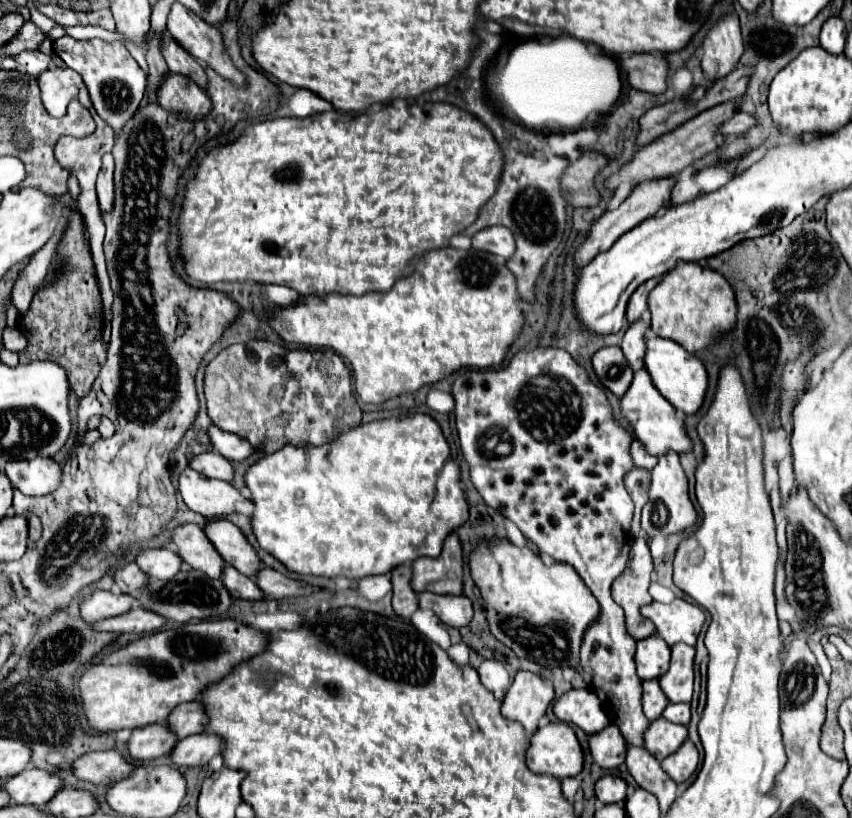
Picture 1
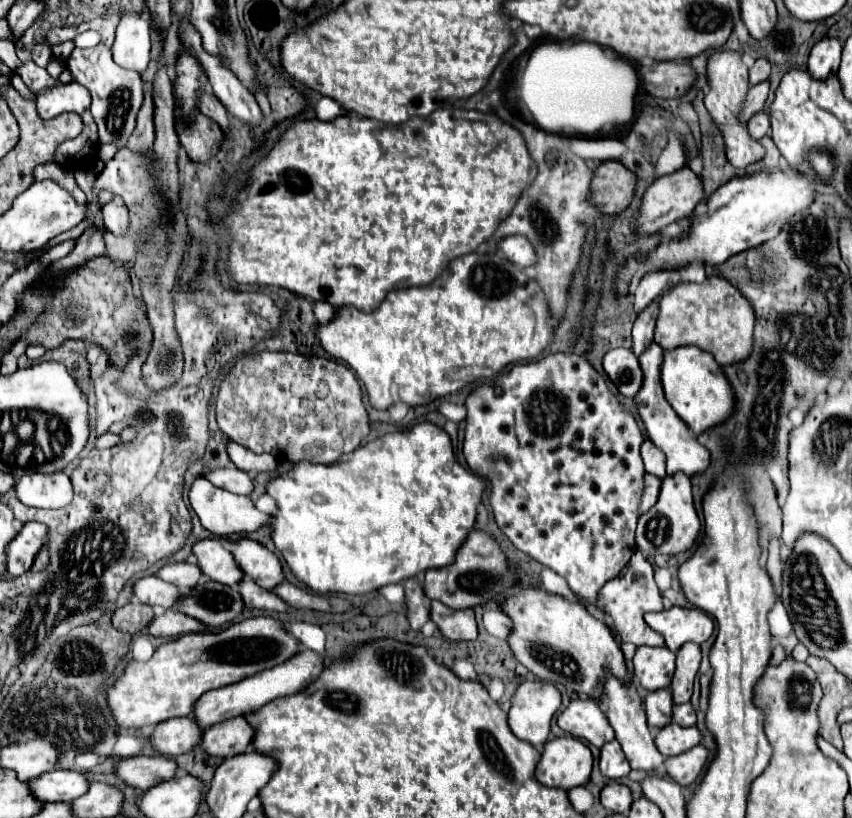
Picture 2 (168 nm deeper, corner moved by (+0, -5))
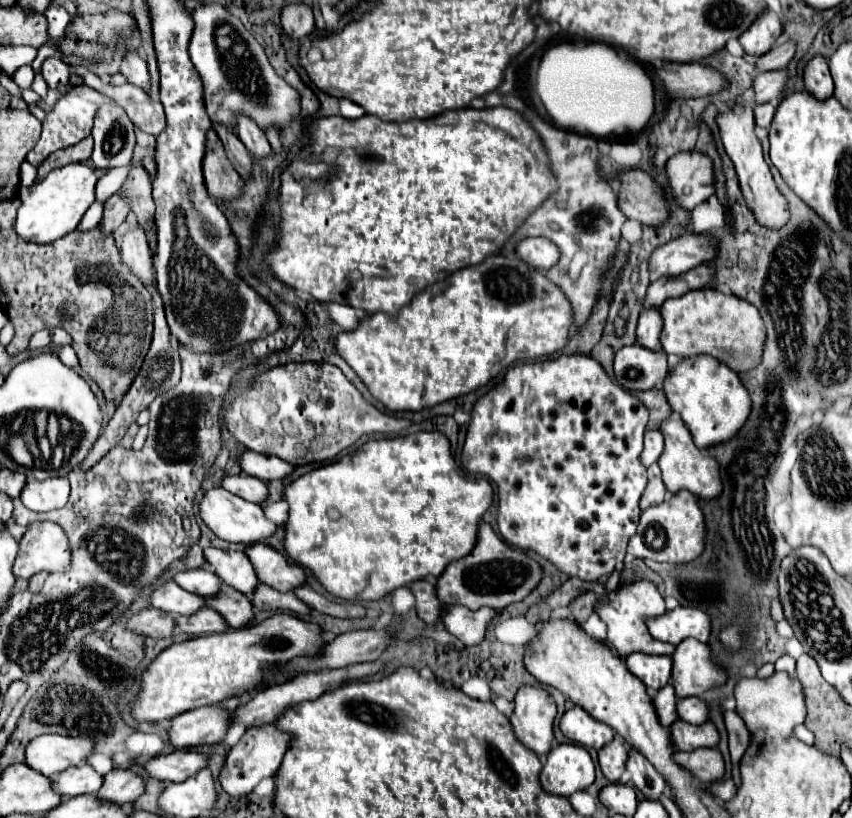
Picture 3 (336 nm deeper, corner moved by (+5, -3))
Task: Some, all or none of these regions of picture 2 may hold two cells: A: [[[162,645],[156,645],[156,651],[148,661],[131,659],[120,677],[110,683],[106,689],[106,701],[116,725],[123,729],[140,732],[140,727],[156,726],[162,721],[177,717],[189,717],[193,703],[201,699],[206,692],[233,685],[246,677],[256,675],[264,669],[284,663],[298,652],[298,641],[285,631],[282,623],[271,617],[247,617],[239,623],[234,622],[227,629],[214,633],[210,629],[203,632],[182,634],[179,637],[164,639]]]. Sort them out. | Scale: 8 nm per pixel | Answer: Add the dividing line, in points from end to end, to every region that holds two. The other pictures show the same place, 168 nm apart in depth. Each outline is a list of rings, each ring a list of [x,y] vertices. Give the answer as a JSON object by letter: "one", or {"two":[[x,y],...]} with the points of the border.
{"A":"one"}

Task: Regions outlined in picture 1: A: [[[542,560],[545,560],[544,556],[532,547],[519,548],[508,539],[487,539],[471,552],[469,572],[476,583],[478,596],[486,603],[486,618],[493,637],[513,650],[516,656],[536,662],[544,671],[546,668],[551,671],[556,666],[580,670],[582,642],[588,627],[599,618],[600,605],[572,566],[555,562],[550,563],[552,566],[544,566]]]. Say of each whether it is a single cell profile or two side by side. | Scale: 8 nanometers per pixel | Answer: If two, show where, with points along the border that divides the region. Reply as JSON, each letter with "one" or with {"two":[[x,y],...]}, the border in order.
{"A":"one"}

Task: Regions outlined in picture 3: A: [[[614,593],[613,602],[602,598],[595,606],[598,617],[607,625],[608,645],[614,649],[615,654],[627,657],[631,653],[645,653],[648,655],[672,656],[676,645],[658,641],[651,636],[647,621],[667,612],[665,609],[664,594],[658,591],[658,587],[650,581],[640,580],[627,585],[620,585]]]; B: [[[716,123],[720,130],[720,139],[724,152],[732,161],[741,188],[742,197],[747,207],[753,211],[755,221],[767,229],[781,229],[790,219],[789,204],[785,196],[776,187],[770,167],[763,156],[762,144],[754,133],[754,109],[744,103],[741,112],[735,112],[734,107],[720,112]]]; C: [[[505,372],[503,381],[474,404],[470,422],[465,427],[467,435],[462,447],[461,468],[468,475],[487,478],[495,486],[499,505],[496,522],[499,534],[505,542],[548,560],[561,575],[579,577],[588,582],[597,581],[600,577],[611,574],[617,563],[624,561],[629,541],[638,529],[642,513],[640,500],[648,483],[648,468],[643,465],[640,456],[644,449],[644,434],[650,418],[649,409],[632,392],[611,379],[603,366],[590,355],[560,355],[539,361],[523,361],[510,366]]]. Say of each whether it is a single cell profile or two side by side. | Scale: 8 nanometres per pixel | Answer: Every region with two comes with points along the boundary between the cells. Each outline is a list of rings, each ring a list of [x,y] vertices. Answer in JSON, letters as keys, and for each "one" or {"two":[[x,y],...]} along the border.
{"A":"one","B":"one","C":"one"}

